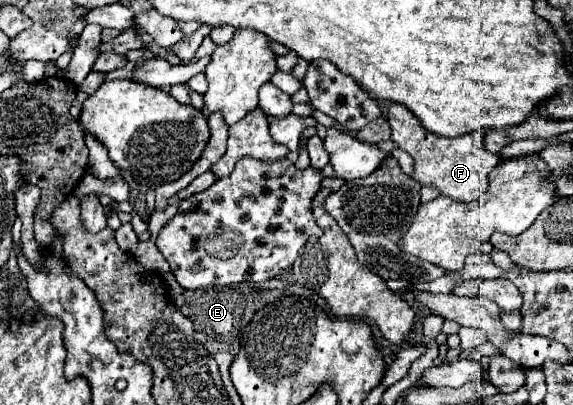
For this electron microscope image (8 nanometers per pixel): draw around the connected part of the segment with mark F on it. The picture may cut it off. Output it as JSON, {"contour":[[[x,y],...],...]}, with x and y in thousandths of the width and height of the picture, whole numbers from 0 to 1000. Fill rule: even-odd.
{"contour":[[[686,252],[679,262],[679,281],[675,281],[675,301],[682,311],[682,346],[707,370],[710,380],[721,385],[724,395],[724,430],[721,440],[731,454],[749,454],[759,459],[763,469],[770,469],[770,479],[787,484],[791,494],[801,499],[825,499],[836,494],[853,459],[853,425],[871,405],[871,385],[853,375],[843,356],[846,341],[846,321],[832,321],[832,326],[818,326],[798,341],[777,341],[777,336],[763,336],[749,321],[742,321],[731,301],[731,291],[721,286],[721,277],[703,262]]]}

